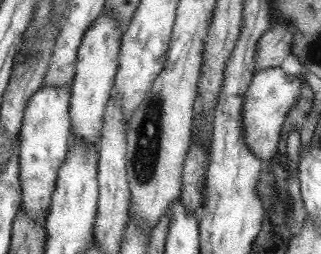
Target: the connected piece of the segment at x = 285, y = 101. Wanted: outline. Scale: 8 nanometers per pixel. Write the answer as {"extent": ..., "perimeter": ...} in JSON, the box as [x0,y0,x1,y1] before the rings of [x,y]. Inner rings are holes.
{"extent":[241,67,300,162],"perimeter":[[[279,67],[265,68],[253,73],[243,97],[241,120],[243,142],[255,158],[267,162],[277,152],[279,130],[287,112],[296,103],[300,83],[299,76],[286,74]]]}

